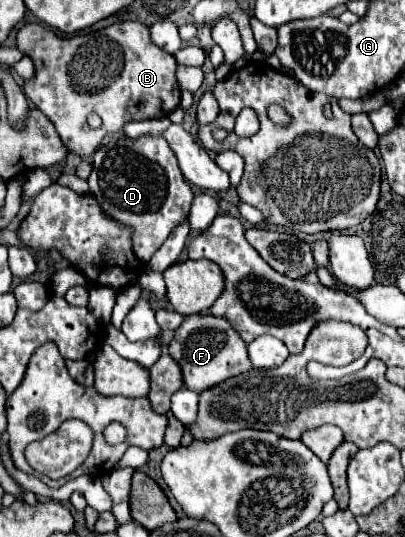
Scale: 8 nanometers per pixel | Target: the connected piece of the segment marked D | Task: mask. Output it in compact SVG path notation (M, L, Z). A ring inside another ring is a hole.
M113 133L103 139L103 145L95 151L93 171L89 175L89 191L101 205L101 209L121 223L123 227L133 229L133 251L141 263L149 263L151 255L159 249L159 245L169 237L169 233L189 215L189 207L193 201L191 185L181 175L177 165L177 157L171 147L159 135L141 135L137 139L129 139L123 133Z

